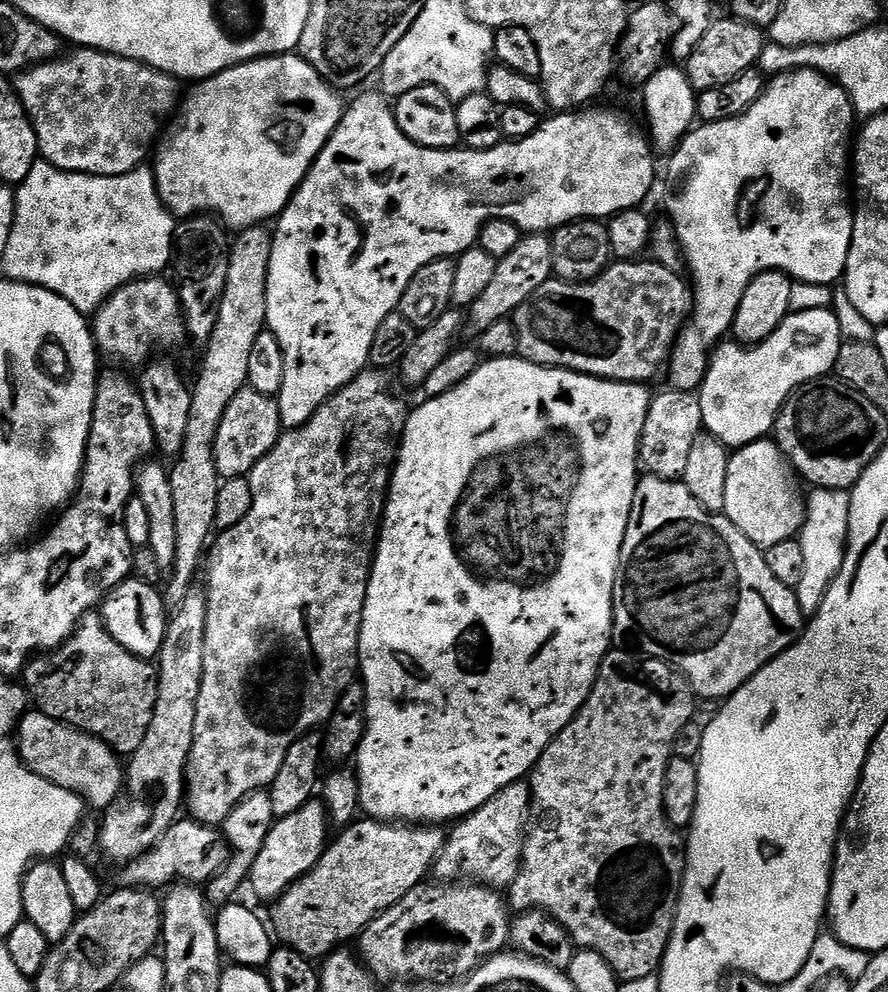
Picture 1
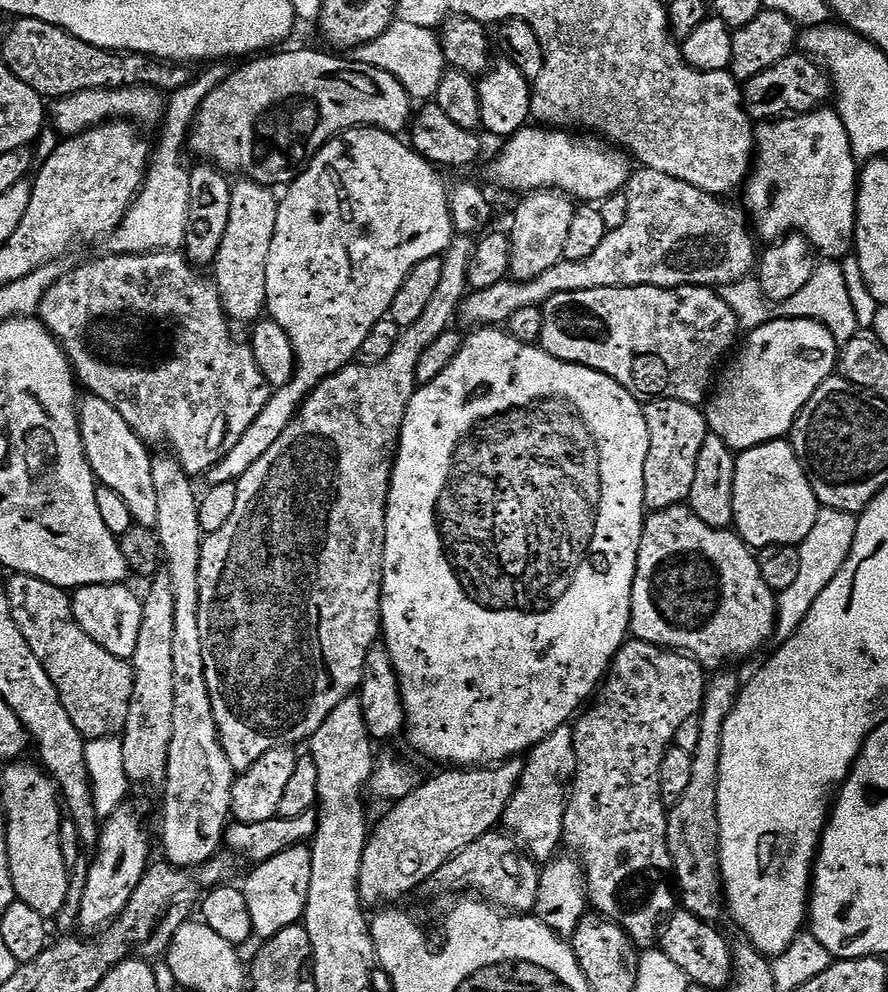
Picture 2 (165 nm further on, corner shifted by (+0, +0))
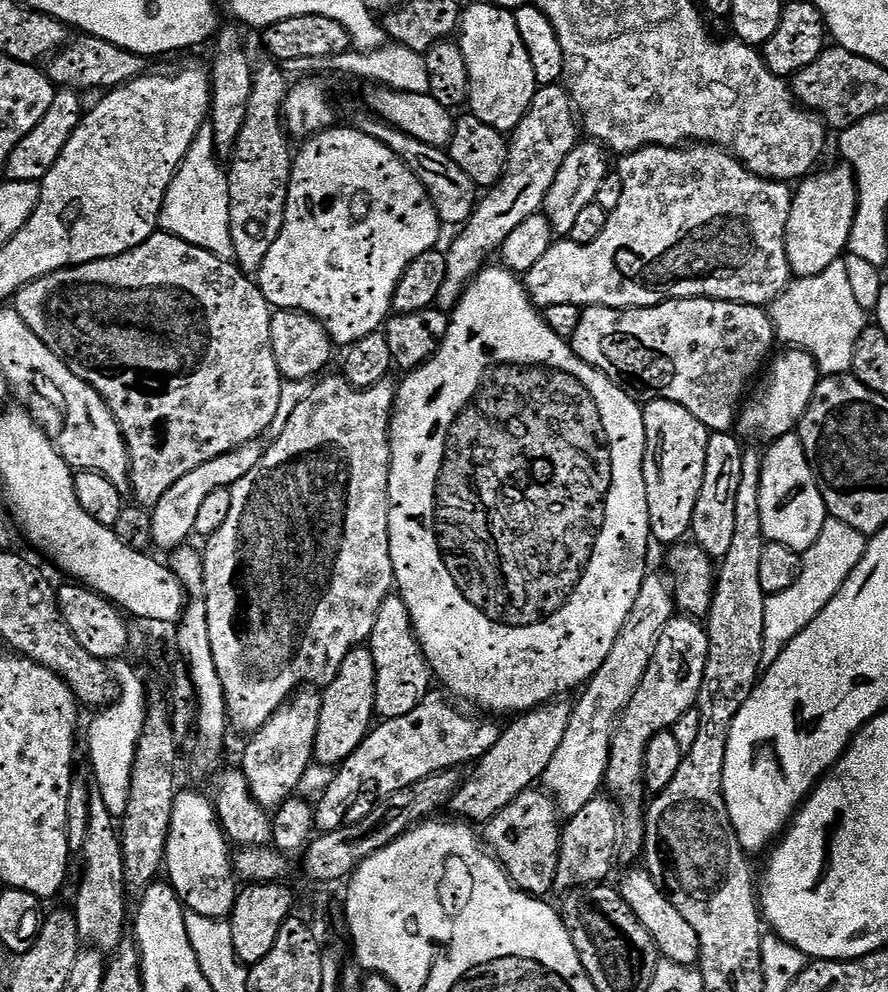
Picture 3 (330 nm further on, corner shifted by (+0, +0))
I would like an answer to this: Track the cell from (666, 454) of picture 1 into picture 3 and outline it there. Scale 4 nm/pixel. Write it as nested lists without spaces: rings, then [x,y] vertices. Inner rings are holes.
[[[650,400],[643,405],[644,425],[646,426],[646,450],[644,451],[644,481],[646,482],[646,502],[648,503],[648,517],[650,518],[650,530],[652,531],[651,539],[656,540],[660,544],[668,544],[667,546],[676,546],[681,543],[683,536],[687,537],[692,530],[692,519],[694,518],[694,506],[698,506],[698,490],[702,490],[702,478],[706,474],[706,446],[708,445],[708,437],[710,435],[706,426],[702,426],[702,422],[698,422],[698,418],[694,418],[694,414],[690,414],[690,410],[686,410],[682,406],[678,406],[669,400]]]

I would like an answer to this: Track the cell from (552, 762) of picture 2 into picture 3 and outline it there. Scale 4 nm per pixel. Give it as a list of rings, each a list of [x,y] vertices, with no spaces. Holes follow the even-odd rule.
[[[649,574],[644,577],[642,590],[638,590],[638,598],[634,598],[634,610],[630,610],[626,626],[622,626],[606,662],[602,662],[592,679],[583,685],[579,693],[580,701],[575,701],[572,710],[570,726],[566,726],[566,738],[562,738],[558,754],[554,754],[550,766],[546,766],[542,784],[556,801],[561,817],[578,814],[578,810],[582,810],[586,802],[597,799],[605,787],[604,776],[608,773],[616,725],[624,715],[626,706],[630,706],[654,658],[654,650],[656,643],[660,641],[662,630],[672,621],[678,608],[673,585],[669,577],[664,576]]]

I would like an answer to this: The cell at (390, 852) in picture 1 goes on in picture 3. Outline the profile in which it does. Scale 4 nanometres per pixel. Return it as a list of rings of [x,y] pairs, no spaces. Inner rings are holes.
[[[553,702],[544,704],[515,717],[516,720],[507,729],[501,731],[498,739],[488,745],[488,752],[481,756],[475,765],[476,770],[465,779],[456,792],[450,805],[451,811],[456,811],[457,817],[468,822],[487,822],[494,819],[499,812],[518,794],[537,782],[543,781],[546,766],[550,766],[554,754],[558,754],[558,746],[562,746],[562,738],[566,738],[566,726],[570,726],[573,705]]]

